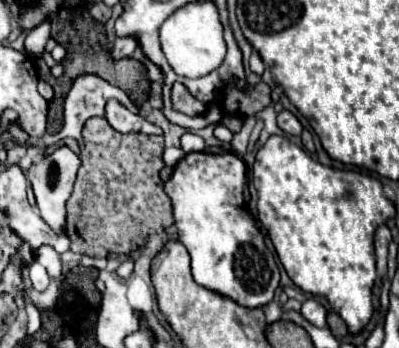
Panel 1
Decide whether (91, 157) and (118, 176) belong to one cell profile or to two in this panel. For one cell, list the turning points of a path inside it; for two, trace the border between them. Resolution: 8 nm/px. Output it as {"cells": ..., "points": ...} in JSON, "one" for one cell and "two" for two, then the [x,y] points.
{"cells":"one","points":[[106,162]]}

